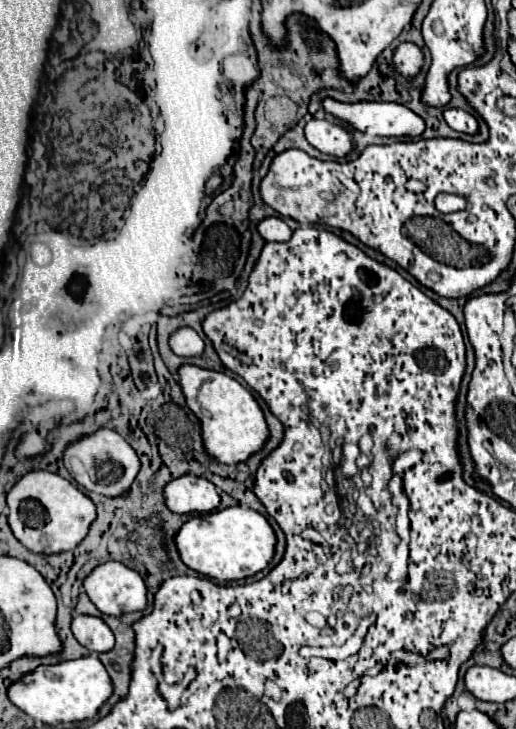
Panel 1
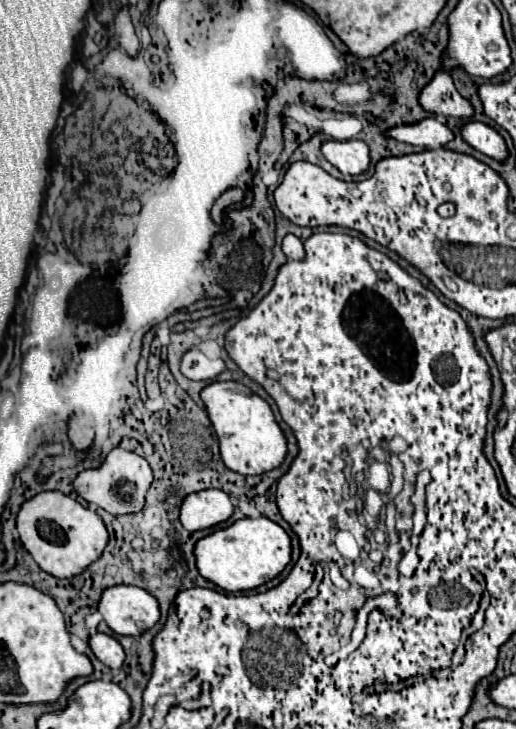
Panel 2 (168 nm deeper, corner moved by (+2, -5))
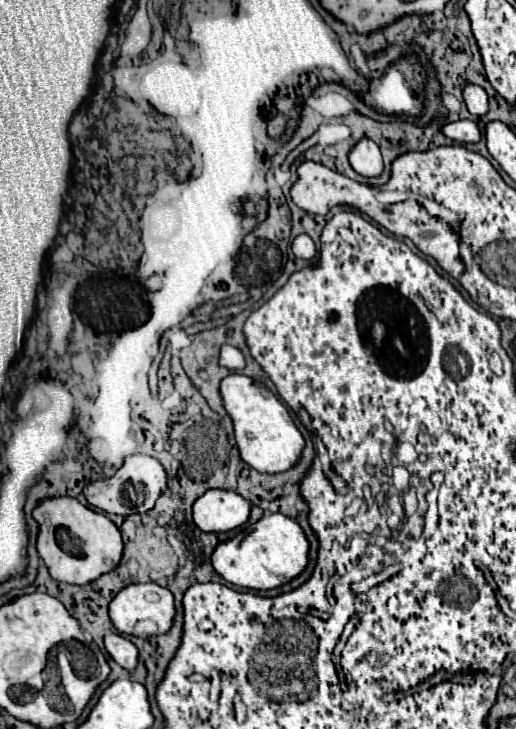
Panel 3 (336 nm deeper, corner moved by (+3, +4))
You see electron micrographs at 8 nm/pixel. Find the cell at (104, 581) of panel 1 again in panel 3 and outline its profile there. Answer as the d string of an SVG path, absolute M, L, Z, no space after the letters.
M156 583L130 585L130 587L122 589L110 603L110 619L112 619L114 627L122 635L134 635L134 637L142 637L142 639L168 633L172 627L174 615L176 615L174 595Z

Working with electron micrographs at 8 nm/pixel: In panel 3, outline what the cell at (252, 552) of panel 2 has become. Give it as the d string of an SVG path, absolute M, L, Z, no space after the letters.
M266 513L244 533L242 539L236 537L232 541L220 543L212 555L212 565L218 575L222 575L232 585L254 591L268 591L278 589L298 577L308 567L308 553L310 543L294 519L282 513Z

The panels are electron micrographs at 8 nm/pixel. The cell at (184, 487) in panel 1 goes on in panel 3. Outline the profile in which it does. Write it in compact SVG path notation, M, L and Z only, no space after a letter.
M210 489L194 503L194 523L204 533L228 533L250 517L250 503L234 491Z

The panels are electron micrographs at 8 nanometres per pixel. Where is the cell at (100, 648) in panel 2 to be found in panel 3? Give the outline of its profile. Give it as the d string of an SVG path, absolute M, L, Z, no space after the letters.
M108 633L104 637L104 645L106 645L106 651L110 653L110 657L120 665L124 667L126 671L134 671L136 665L138 665L138 649L132 641L128 641L126 637L118 635L118 633Z

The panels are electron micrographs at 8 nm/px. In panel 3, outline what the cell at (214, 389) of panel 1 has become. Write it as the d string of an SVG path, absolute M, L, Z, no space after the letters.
M230 373L222 379L220 393L224 399L224 407L234 421L234 435L240 449L242 459L260 473L282 473L292 469L304 449L304 437L294 425L288 409L278 401L278 397L262 383L242 375Z

